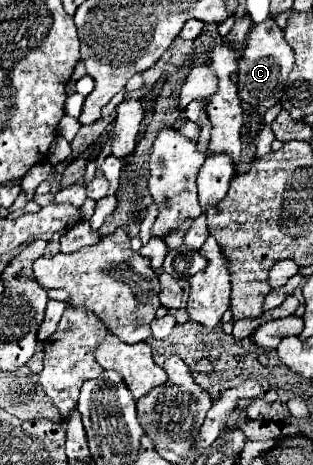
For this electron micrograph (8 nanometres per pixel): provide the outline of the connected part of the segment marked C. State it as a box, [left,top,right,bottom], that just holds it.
[238,18,294,108]

